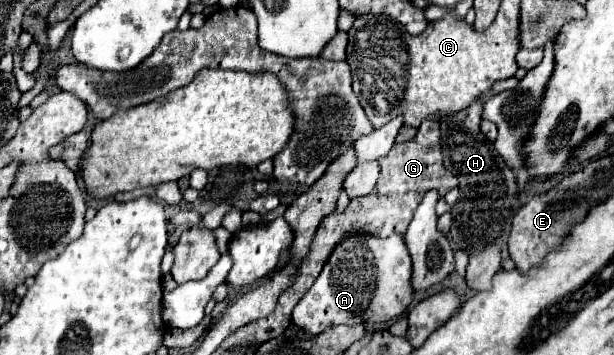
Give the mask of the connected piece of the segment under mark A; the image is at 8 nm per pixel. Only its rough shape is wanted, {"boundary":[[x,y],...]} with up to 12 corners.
{"boundary":[[403,236],[345,238],[293,310],[309,334],[413,300]]}

